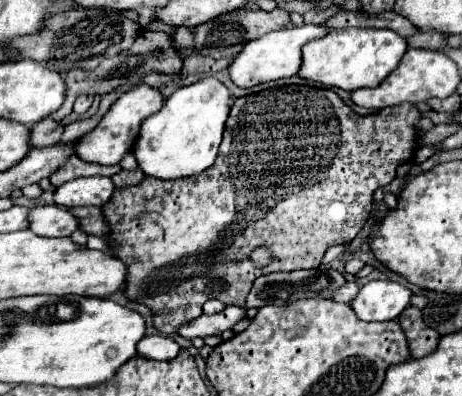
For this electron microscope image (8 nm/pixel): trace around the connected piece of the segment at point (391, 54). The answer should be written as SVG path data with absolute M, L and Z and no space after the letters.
M373 28L331 30L327 36L307 42L303 46L303 64L297 76L347 92L359 88L375 88L397 68L405 52L407 52L405 38L393 30L373 30Z

